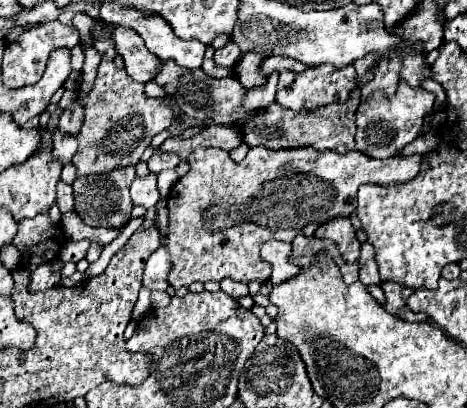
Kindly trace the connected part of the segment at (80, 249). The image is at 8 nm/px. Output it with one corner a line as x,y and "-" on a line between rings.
82,239
82,241
76,241
76,243
66,243
60,249
60,259
62,261
74,261
74,263
78,263
80,259
84,259
88,247
90,247
88,239

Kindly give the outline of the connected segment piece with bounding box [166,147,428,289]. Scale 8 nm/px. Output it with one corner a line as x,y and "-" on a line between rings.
196,147
196,149
188,155
188,159
186,159
188,165
190,165
190,171
188,171
184,177
178,179
178,183
172,187
170,197
168,197
168,203
166,203
166,207
168,207
168,221
170,221
170,225
168,225
168,253
172,255
172,271
170,271
170,275
168,275
168,277
170,277
168,283
170,283
174,289
180,289
182,285
188,287
188,285
194,283
194,281
200,281
200,283
206,283
206,281
222,281
224,277
230,277
230,279
234,279
234,281
242,281
242,283
246,283
246,285
252,283
252,281
266,283
266,281
270,279
270,275
272,275
272,265
262,263
262,257
260,257
260,247
262,247
262,243
266,243
266,241
270,241
270,239
278,239
278,241
290,243
290,241
292,241
296,235
300,235
300,233
306,235
306,237
312,237
314,231
316,231
320,225
324,225
324,223
328,223
328,221
332,221
332,219
336,219
336,217
350,217
350,215
354,213
354,209
356,209
356,205
354,205
354,203
356,203
356,191
358,191
360,185
364,185
364,183
380,183
380,185
388,185
388,183
408,183
408,181
412,181
412,179
420,173
424,159
428,159
428,155
408,155
408,157
396,155
396,157
392,157
392,159
372,159
372,157
368,157
368,155
360,153
360,151
348,151
348,153
342,155
342,153
338,153
338,151
318,151
318,149
314,149
314,147
278,149
278,151
266,149
266,147
252,147
252,149
248,151
246,159
240,161
240,163
236,163
236,161
230,159
228,151
212,149
212,147

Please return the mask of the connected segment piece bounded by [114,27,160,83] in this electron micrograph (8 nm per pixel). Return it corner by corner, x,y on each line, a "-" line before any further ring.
116,27
114,29
114,45
128,67
126,73
134,81
146,83
152,79
152,75
160,67
160,59
156,59
156,55
152,55
144,47
144,41
140,35
136,35
136,31
126,29
126,27

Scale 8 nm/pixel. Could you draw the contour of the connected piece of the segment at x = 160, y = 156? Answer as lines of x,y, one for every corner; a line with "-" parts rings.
154,153
150,159
148,159
148,169
158,175
160,171
164,169
174,169
176,165
180,163
180,157
174,155
174,153

